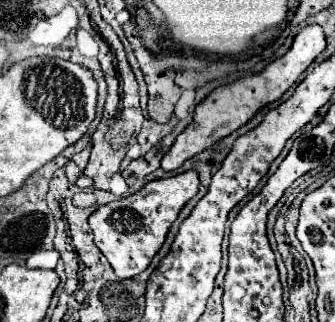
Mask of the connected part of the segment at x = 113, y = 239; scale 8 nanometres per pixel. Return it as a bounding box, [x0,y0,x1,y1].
[88,170,198,278]

